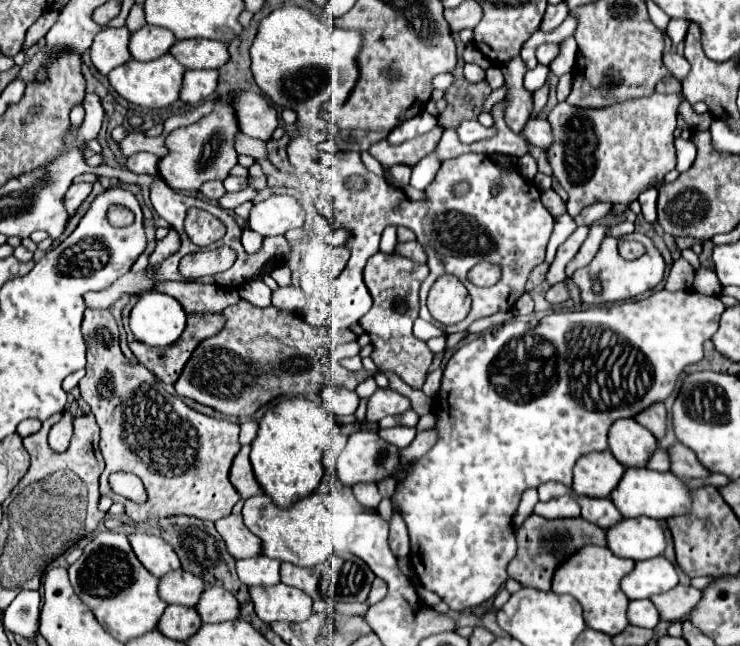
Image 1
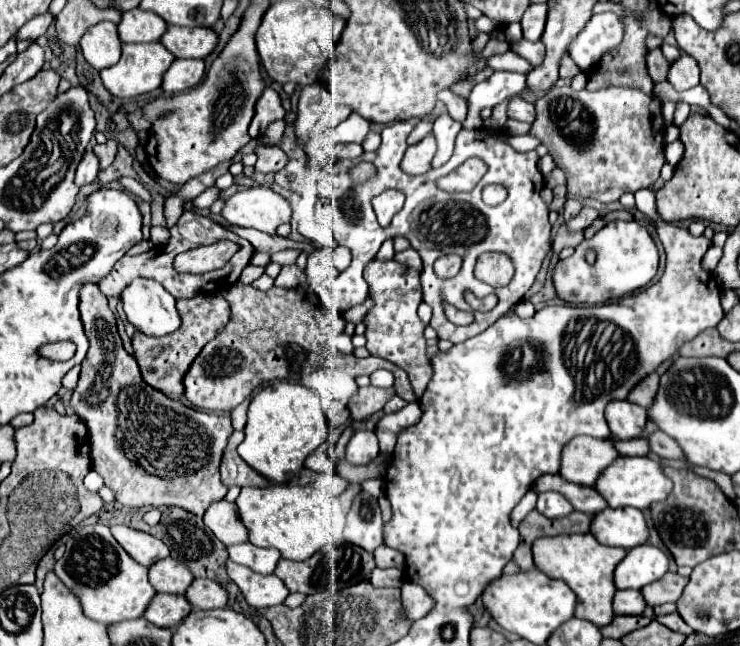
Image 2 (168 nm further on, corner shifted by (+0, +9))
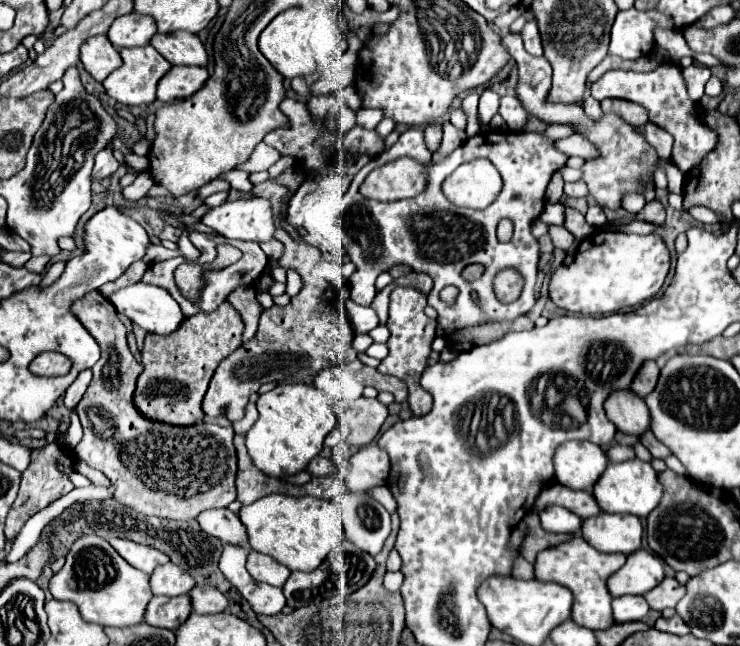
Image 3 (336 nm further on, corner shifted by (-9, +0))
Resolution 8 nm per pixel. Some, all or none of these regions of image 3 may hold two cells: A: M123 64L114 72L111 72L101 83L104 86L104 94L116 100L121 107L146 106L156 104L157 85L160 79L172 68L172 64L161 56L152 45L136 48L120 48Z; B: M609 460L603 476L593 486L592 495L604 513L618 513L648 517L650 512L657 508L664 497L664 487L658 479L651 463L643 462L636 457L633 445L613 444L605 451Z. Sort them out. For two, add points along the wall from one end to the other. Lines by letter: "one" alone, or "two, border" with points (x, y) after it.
A: one
B: two, border (636, 457), (626, 461), (609, 463)

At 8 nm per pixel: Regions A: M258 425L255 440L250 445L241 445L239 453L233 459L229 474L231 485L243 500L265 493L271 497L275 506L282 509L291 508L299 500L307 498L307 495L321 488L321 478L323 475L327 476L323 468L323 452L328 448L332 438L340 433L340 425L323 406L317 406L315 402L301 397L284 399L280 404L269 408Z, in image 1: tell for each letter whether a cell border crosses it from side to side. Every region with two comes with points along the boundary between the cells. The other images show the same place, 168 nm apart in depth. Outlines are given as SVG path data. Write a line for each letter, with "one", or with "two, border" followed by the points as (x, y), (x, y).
A: two, border (250, 445), (249, 461), (254, 478), (262, 492)

